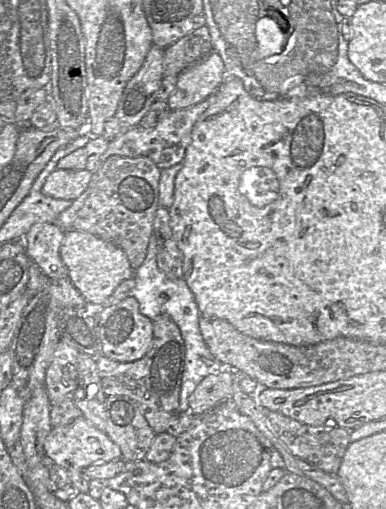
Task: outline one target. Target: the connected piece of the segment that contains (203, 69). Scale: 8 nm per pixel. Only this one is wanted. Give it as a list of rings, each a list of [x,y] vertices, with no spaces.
[[[216,51],[183,70],[167,104],[173,110],[185,109],[211,96],[226,78],[224,62]]]

